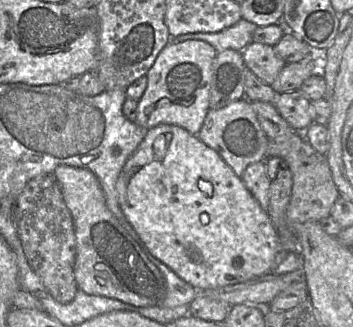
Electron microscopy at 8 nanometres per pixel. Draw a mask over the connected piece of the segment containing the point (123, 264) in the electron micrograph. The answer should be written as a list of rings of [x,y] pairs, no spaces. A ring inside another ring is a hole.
[[[66,164],[57,166],[53,174],[73,219],[76,242],[73,273],[78,289],[138,307],[161,306],[166,293],[165,278],[108,209],[96,175]]]

